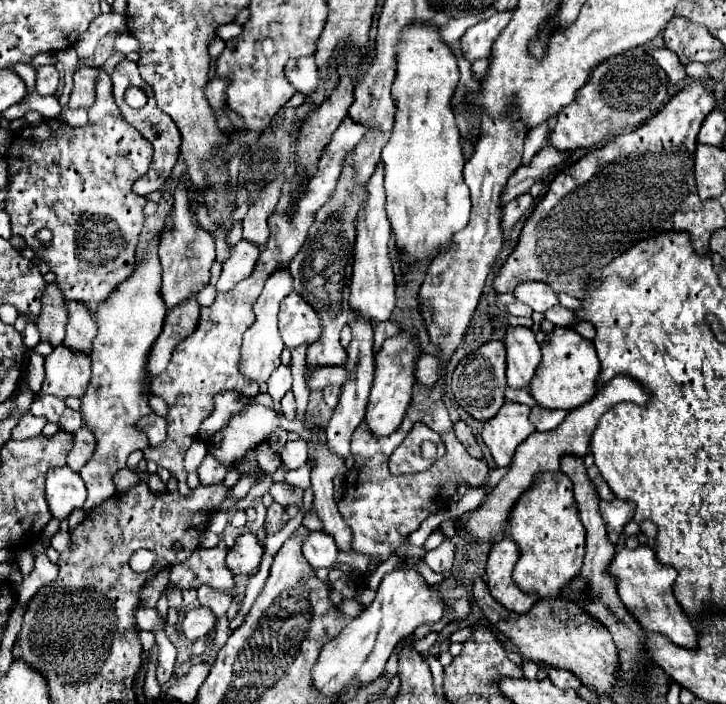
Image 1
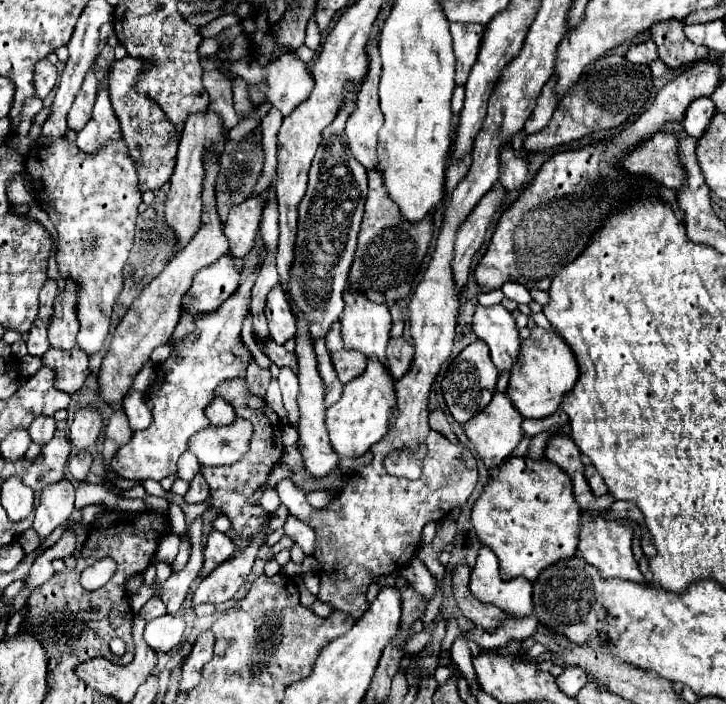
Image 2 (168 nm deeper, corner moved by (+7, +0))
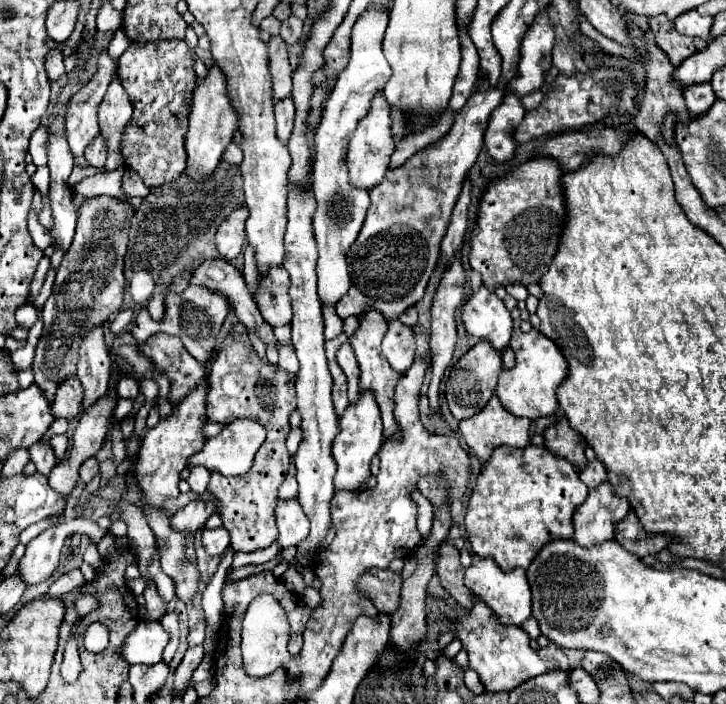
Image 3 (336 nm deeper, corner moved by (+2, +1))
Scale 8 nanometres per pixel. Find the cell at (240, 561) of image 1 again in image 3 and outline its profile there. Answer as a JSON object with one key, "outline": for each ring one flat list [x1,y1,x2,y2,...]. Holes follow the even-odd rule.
{"outline":[[204,528,202,530,202,546,212,556,224,554,228,550,228,546,230,546,230,534,228,534,228,530,226,528,214,528,214,530]]}

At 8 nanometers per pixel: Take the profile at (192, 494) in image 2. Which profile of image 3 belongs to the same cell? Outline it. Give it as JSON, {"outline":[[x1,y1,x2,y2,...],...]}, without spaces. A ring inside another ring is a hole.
{"outline":[[192,500,190,504,186,504,182,510,178,510,172,516,172,530,178,532,198,532,200,528,204,528,204,522,210,518,210,514,214,514,214,504,212,502,204,502,204,500]]}

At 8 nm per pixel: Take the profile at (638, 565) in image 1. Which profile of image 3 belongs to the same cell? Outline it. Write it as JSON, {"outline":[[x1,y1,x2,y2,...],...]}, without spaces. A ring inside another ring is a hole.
{"outline":[[602,482,588,492,588,498,578,506,572,516,574,542,580,546,596,546,614,540,614,524,630,510,626,498,616,496,612,484]]}

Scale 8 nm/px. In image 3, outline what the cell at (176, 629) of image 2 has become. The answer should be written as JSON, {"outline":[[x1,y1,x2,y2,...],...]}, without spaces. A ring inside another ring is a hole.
{"outline":[[140,620,138,626,128,634,118,652,128,664,150,666,162,660,162,650,166,644,168,644,168,634,160,626,160,622]]}

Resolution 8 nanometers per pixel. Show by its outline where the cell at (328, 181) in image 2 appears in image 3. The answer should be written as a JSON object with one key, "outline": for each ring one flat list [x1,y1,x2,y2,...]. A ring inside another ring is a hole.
{"outline":[[372,6,366,12,368,14,358,18,358,22,352,28,350,62,342,70,342,74,338,74,336,88,332,90,328,102,324,104,322,120,314,134,316,156,312,164,312,190,318,202,314,214,314,236,320,252,316,272,318,272,318,296,322,302,328,304,336,304,338,298,342,298,350,288,346,252,358,238,362,222,366,218,366,210,370,206,368,190,354,188,348,180,346,172,348,142,358,126,358,120,362,120,368,114,372,98,384,90,392,74,390,64,382,54,382,38,388,26,388,8]]}

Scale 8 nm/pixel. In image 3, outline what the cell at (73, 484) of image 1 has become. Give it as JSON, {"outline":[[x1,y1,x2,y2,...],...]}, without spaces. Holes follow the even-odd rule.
{"outline":[[62,526,48,528,40,536,36,536,30,544,26,544,26,554,22,556,18,564,18,576,28,588,52,576,52,572,58,566,60,550,68,534,70,532,64,530]]}

